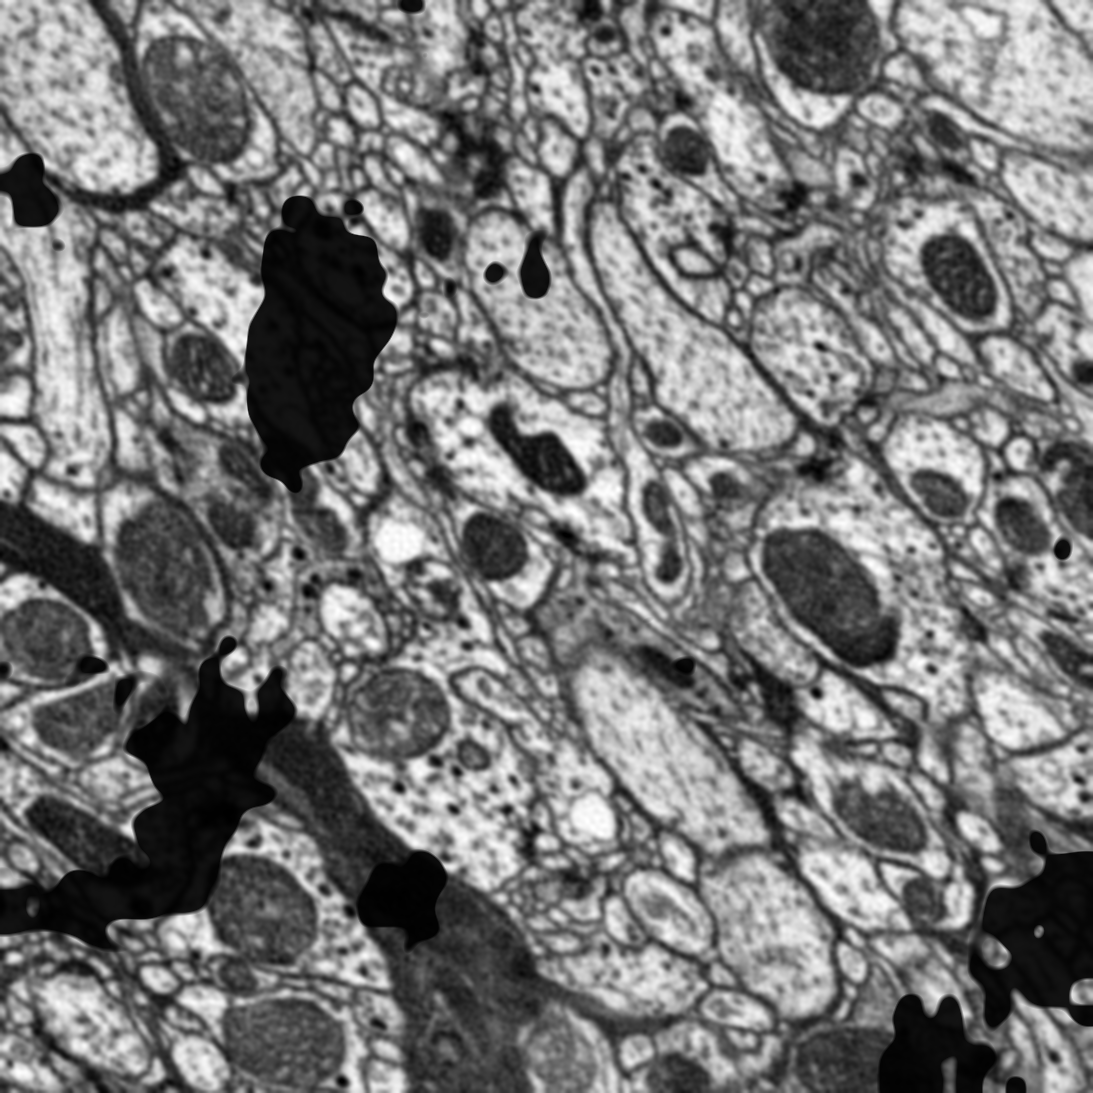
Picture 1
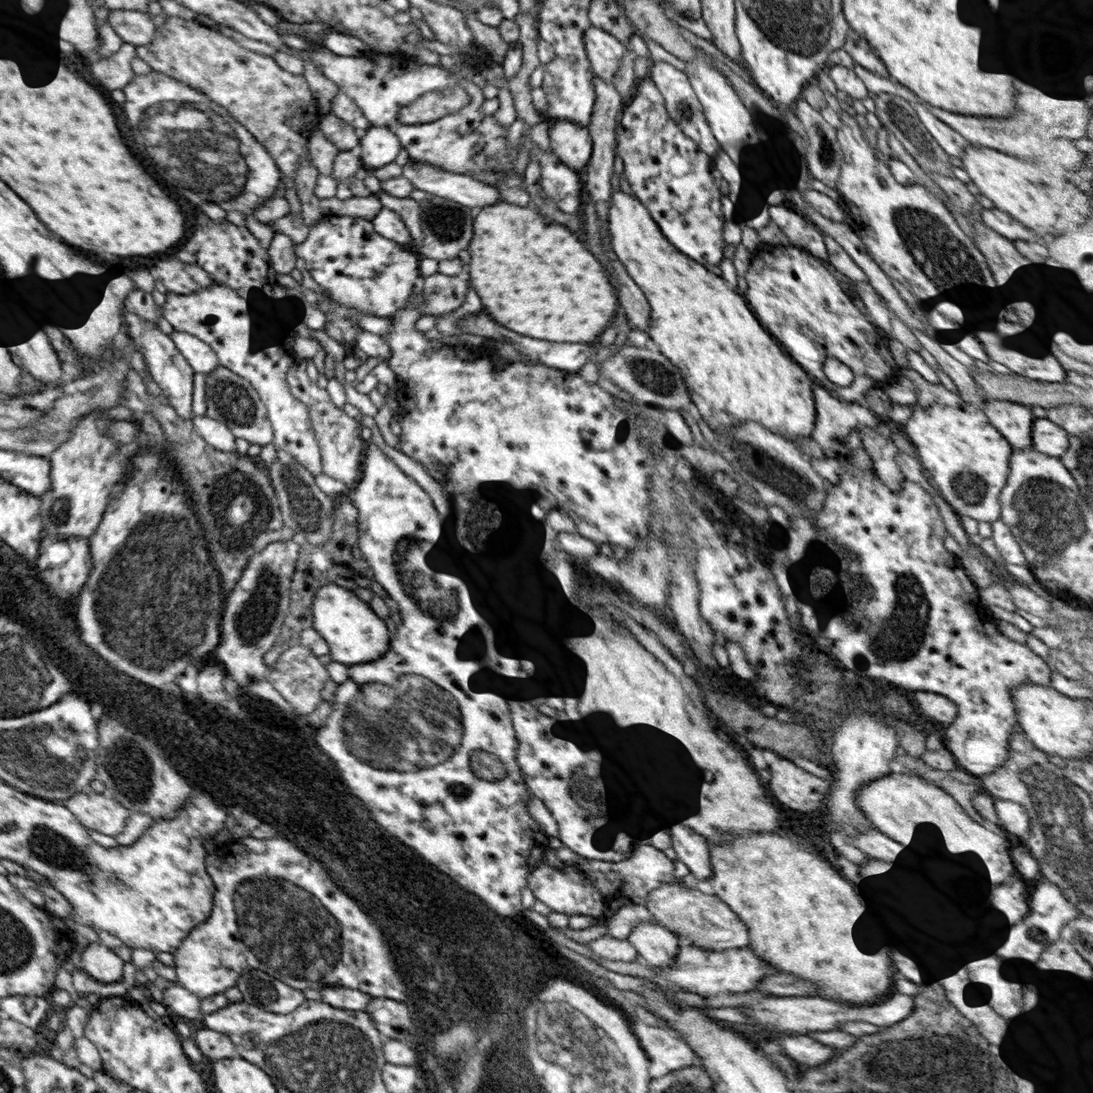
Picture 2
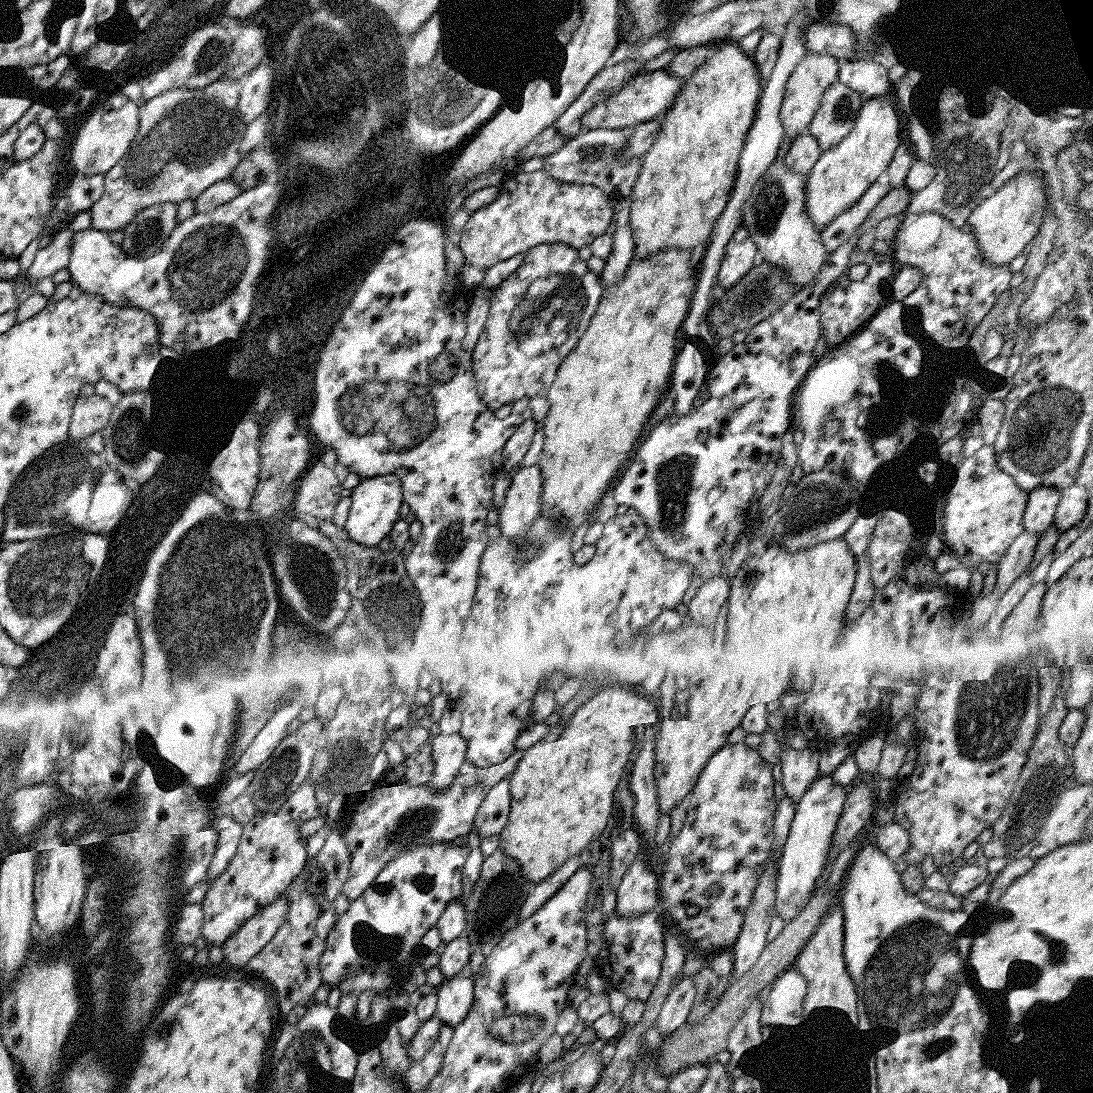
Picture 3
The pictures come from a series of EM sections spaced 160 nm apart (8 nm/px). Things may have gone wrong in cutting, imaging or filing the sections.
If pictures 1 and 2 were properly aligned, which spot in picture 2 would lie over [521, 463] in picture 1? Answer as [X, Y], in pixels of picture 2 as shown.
[510, 427]

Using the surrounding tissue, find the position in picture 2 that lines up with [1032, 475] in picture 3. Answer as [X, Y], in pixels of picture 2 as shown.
[1030, 479]

